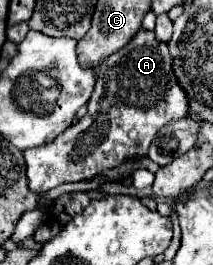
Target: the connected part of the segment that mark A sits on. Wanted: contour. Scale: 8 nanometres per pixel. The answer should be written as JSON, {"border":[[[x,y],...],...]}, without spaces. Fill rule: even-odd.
{"border":[[[140,29],[134,39],[130,39],[130,45],[124,45],[118,53],[112,53],[106,57],[102,65],[96,69],[96,87],[88,101],[88,113],[78,119],[66,133],[58,135],[54,141],[40,145],[38,149],[26,149],[26,173],[28,173],[28,185],[30,191],[46,193],[62,183],[76,183],[84,179],[92,179],[108,169],[120,167],[124,161],[134,157],[146,157],[146,151],[156,135],[156,131],[166,125],[168,121],[176,121],[188,115],[188,101],[184,89],[178,85],[178,79],[172,71],[172,57],[168,51],[168,45],[162,45],[154,37],[154,31]]]}

